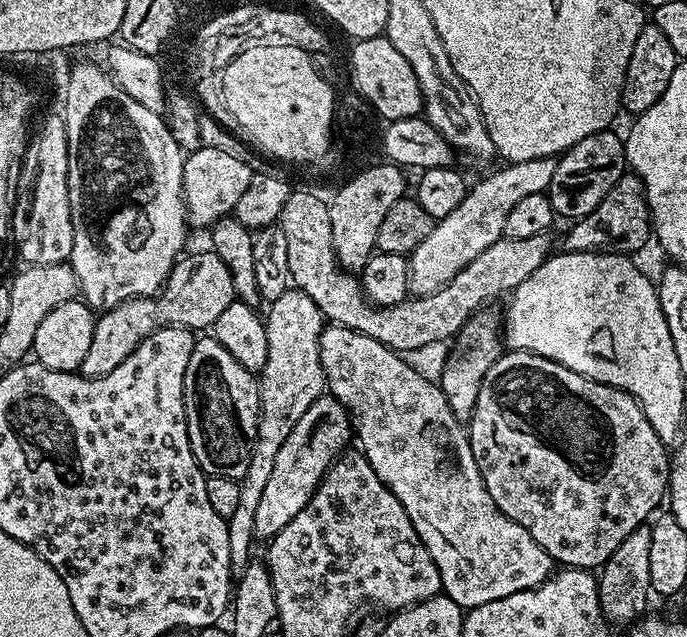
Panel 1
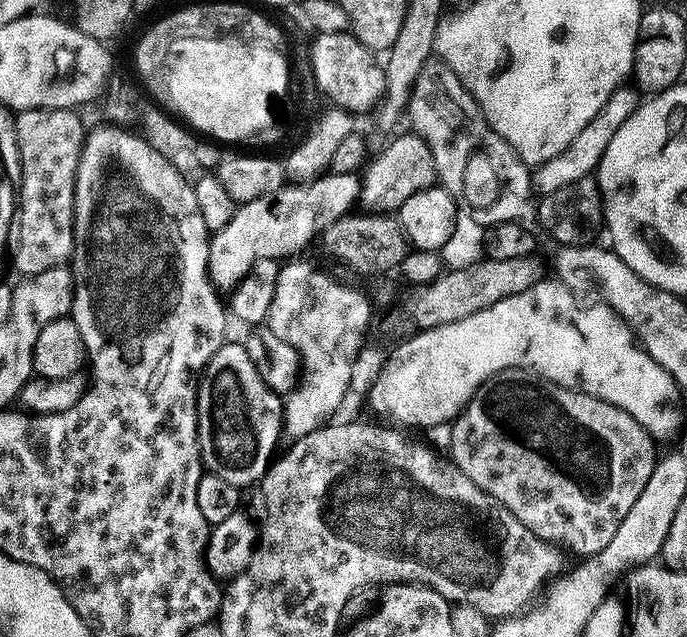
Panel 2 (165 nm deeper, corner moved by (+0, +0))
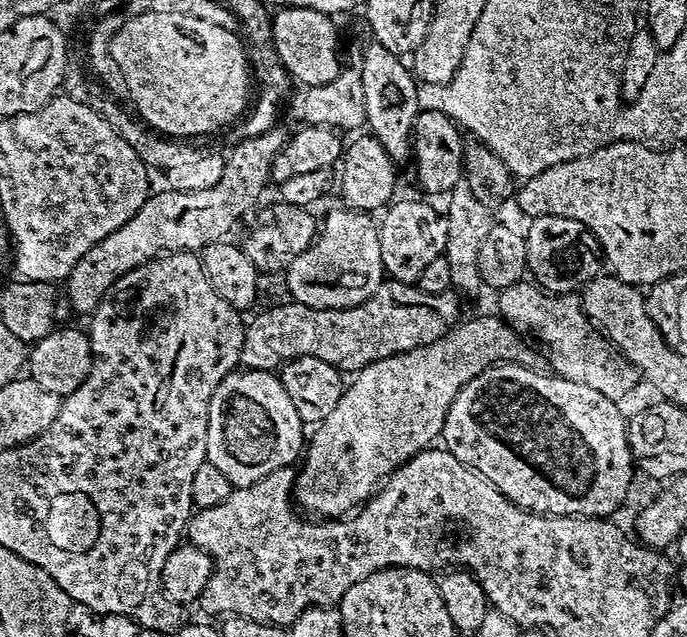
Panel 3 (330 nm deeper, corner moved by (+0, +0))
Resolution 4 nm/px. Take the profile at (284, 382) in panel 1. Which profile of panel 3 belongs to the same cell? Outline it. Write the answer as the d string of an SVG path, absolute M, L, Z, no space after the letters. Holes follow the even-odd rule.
M339 207L323 218L313 243L287 268L288 292L292 295L289 297L297 304L311 308L353 308L366 302L386 279L377 221L367 212Z

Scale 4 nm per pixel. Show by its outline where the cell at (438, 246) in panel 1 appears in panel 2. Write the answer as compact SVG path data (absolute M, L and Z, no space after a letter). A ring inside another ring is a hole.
M621 86L618 90L614 90L614 94L610 94L606 106L602 106L602 110L598 114L594 114L594 118L590 118L590 122L586 126L582 126L578 138L574 138L574 142L570 142L570 146L566 146L566 150L562 154L550 158L545 164L535 165L535 191L540 194L560 194L571 189L568 188L571 184L576 184L579 180L586 179L587 176L589 179L600 164L602 154L606 154L606 146L610 146L610 138L614 138L614 134L618 134L622 122L626 122L626 118L630 118L630 114L634 114L634 110L640 103L642 103L642 96L635 87Z

